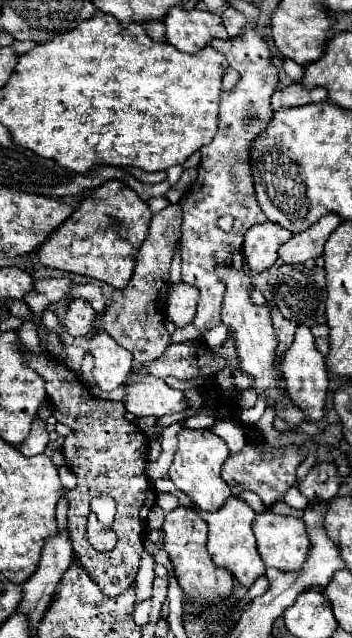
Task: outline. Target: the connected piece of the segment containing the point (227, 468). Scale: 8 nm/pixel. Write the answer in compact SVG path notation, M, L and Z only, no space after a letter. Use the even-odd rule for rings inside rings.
M245 426L249 430L247 434L247 446L243 448L243 452L239 454L231 454L227 458L227 462L223 464L223 470L221 470L221 476L223 480L229 484L229 482L239 482L243 484L247 490L259 494L259 498L265 502L265 506L271 506L273 502L277 500L283 500L283 494L287 488L295 486L297 482L297 476L295 476L295 470L297 466L305 460L303 454L299 454L297 450L293 450L293 446L287 446L287 448L279 448L279 450L273 450L273 448L267 448L267 446L261 446L259 444L259 432Z

